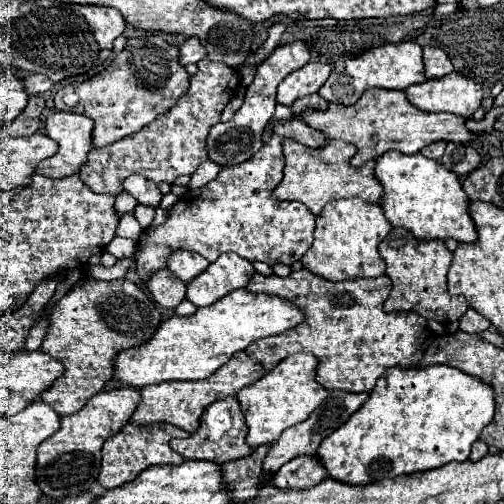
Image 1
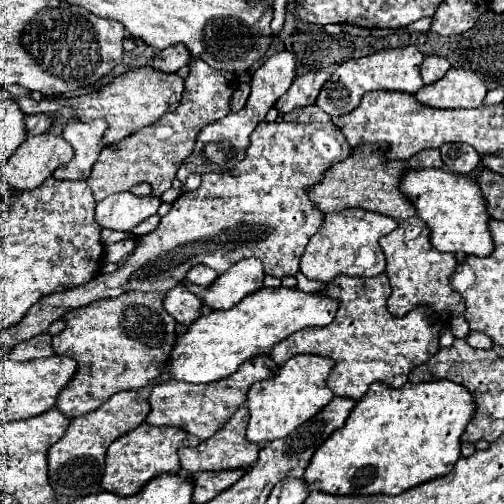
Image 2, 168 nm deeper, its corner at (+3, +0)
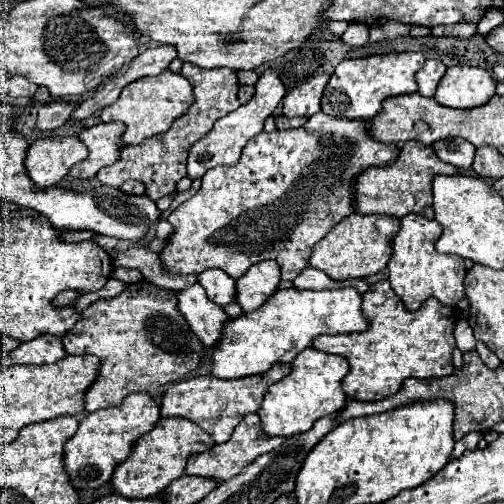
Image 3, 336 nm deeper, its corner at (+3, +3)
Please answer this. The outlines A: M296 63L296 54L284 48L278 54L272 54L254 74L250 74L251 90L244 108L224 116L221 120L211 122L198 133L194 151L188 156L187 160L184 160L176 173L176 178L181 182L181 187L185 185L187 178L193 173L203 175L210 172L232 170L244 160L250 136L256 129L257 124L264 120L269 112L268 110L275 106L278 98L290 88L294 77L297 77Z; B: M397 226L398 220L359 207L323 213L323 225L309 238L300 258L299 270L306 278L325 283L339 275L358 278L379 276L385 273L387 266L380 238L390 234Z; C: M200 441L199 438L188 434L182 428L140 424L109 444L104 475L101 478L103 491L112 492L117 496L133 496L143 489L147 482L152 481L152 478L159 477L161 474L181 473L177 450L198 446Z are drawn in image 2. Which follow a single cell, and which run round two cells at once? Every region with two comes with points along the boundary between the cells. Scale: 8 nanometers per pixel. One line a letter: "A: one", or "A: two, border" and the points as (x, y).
A: one
B: one
C: one

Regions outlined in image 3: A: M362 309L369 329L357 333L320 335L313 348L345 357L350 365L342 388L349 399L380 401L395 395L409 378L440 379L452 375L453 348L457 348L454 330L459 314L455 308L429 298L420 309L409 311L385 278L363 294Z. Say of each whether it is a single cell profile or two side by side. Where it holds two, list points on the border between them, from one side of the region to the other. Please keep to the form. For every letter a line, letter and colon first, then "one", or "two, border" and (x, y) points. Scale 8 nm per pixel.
A: one

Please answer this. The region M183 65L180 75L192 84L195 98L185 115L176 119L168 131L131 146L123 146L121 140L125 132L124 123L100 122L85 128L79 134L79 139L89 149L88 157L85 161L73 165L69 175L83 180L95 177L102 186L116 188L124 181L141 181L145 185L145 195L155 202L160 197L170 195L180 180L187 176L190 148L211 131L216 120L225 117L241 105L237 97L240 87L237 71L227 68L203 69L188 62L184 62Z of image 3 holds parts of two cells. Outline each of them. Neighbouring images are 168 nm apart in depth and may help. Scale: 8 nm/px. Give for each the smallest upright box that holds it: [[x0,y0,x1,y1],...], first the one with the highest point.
[[96,62,240,201],[69,121,124,179]]

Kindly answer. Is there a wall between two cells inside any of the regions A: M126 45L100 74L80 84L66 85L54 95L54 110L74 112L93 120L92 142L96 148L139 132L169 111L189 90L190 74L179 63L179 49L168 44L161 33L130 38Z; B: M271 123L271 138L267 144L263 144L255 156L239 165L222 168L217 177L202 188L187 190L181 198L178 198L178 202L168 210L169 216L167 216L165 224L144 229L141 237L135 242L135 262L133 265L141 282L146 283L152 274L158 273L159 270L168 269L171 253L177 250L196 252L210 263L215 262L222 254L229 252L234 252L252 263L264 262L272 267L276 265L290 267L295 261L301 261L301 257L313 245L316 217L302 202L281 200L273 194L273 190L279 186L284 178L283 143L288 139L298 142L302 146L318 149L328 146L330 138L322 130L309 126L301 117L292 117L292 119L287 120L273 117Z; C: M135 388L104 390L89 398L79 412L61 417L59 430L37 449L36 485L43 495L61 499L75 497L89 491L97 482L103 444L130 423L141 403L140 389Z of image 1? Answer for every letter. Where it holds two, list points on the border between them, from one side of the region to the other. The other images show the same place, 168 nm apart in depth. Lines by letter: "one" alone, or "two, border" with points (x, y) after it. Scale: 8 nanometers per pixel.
A: one
B: one
C: one

